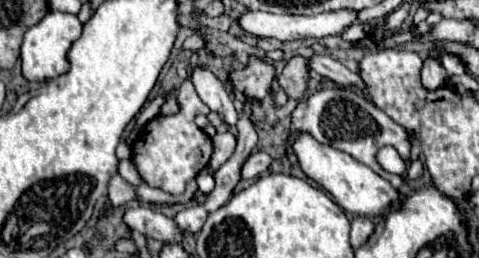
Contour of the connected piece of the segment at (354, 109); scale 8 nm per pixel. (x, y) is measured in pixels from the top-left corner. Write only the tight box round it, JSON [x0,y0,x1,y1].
[285,87,411,187]

